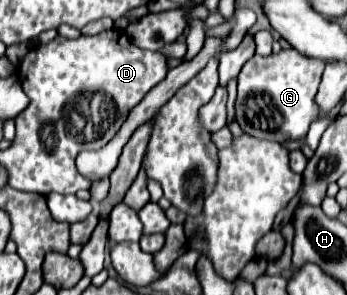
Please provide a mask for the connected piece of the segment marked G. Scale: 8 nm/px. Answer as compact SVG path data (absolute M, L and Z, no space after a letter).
M295 48L281 50L279 54L259 56L255 54L239 72L237 84L237 122L255 138L287 142L307 136L313 120L319 116L315 94L321 82L323 62L319 58L307 58Z

